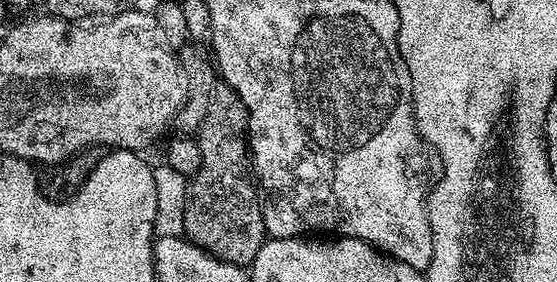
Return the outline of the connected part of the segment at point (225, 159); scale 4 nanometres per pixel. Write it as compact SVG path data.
M224 82L218 83L209 92L207 114L203 114L203 122L195 133L201 155L201 165L188 181L186 206L183 210L184 235L192 244L207 250L215 258L242 266L252 265L255 254L259 254L261 245L267 239L261 213L259 188L255 183L254 173L251 171L251 153L246 140L248 126L249 115L243 102L237 96L237 91Z

